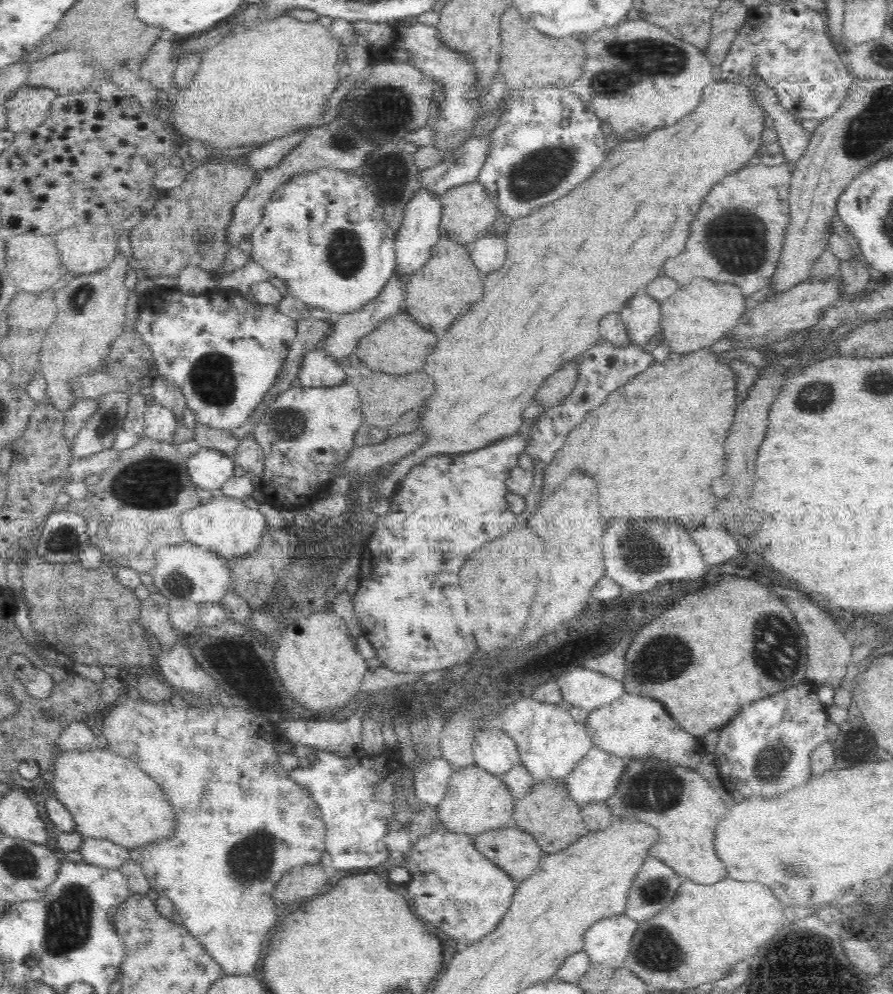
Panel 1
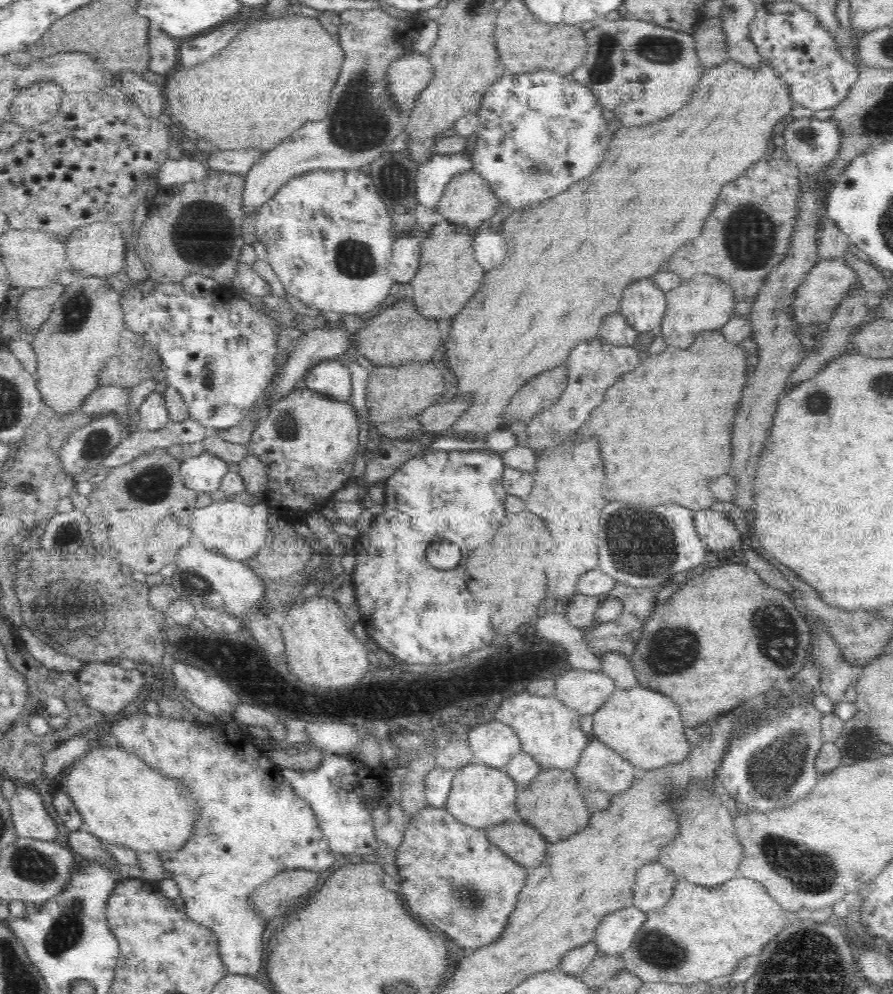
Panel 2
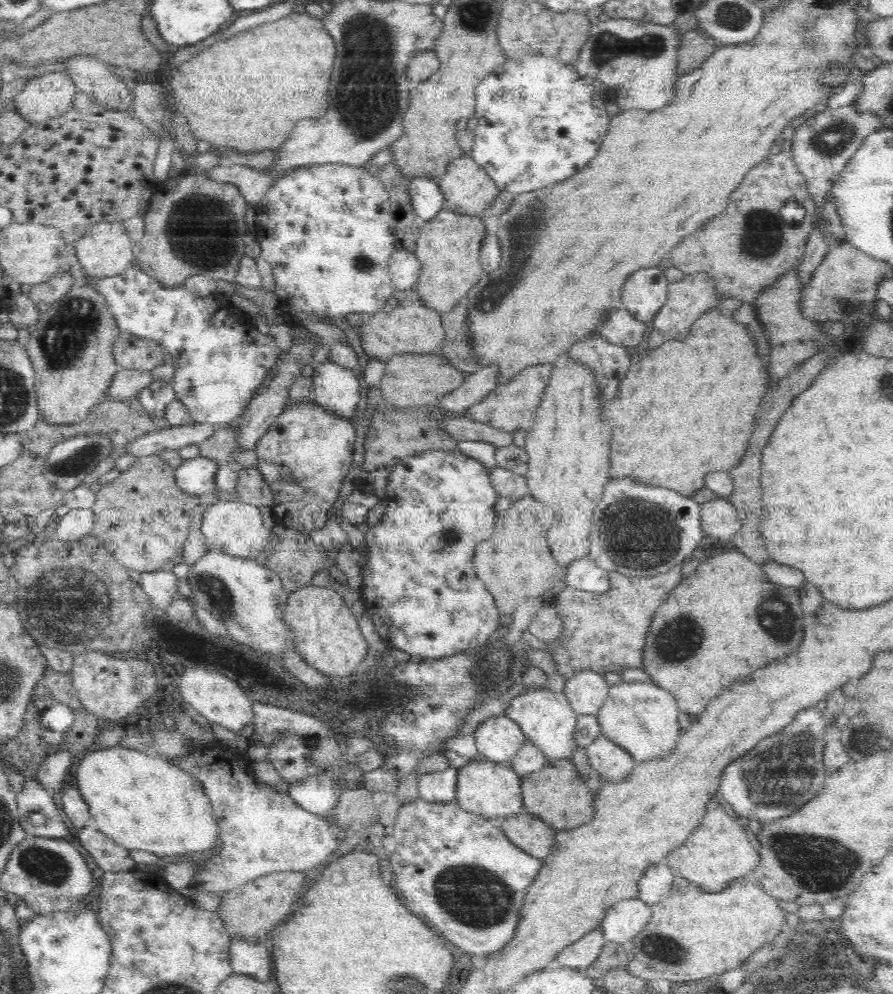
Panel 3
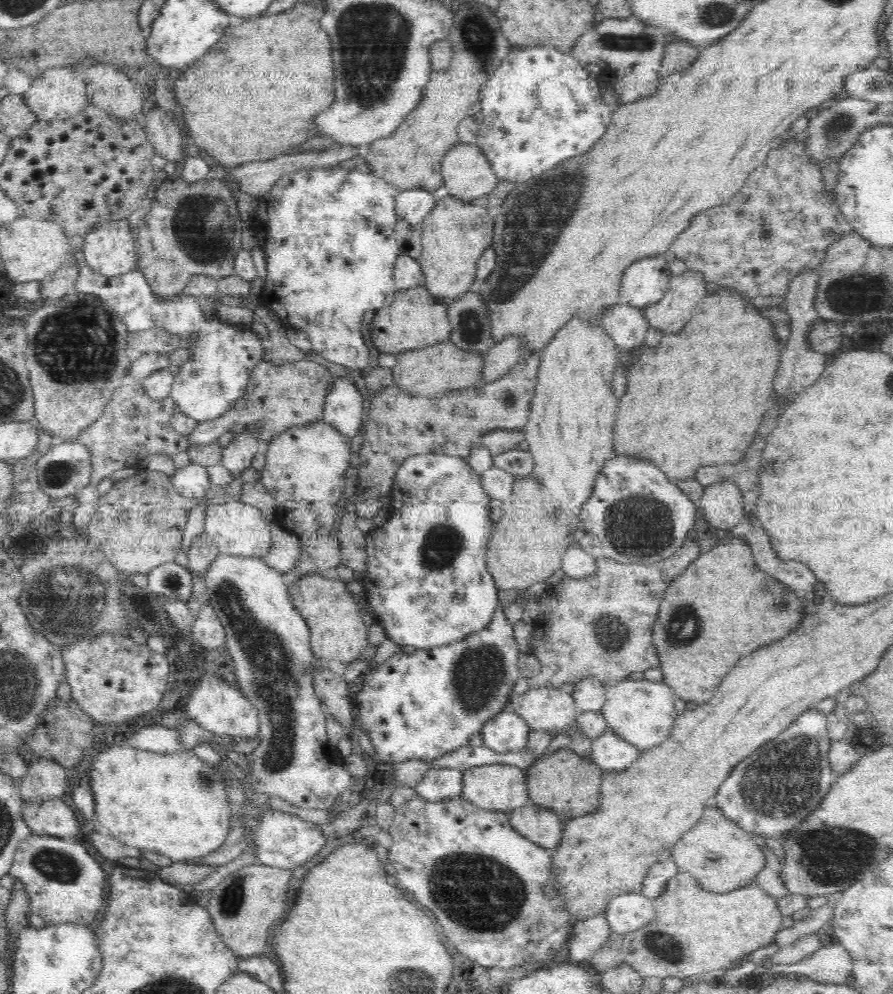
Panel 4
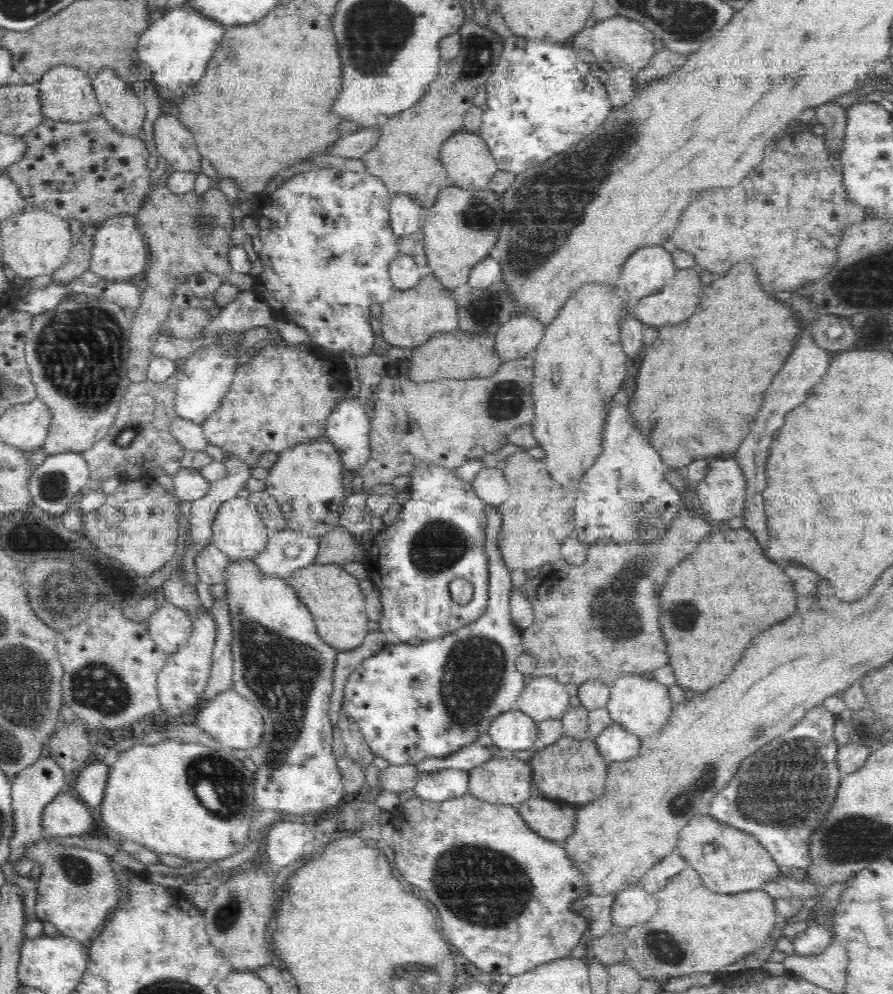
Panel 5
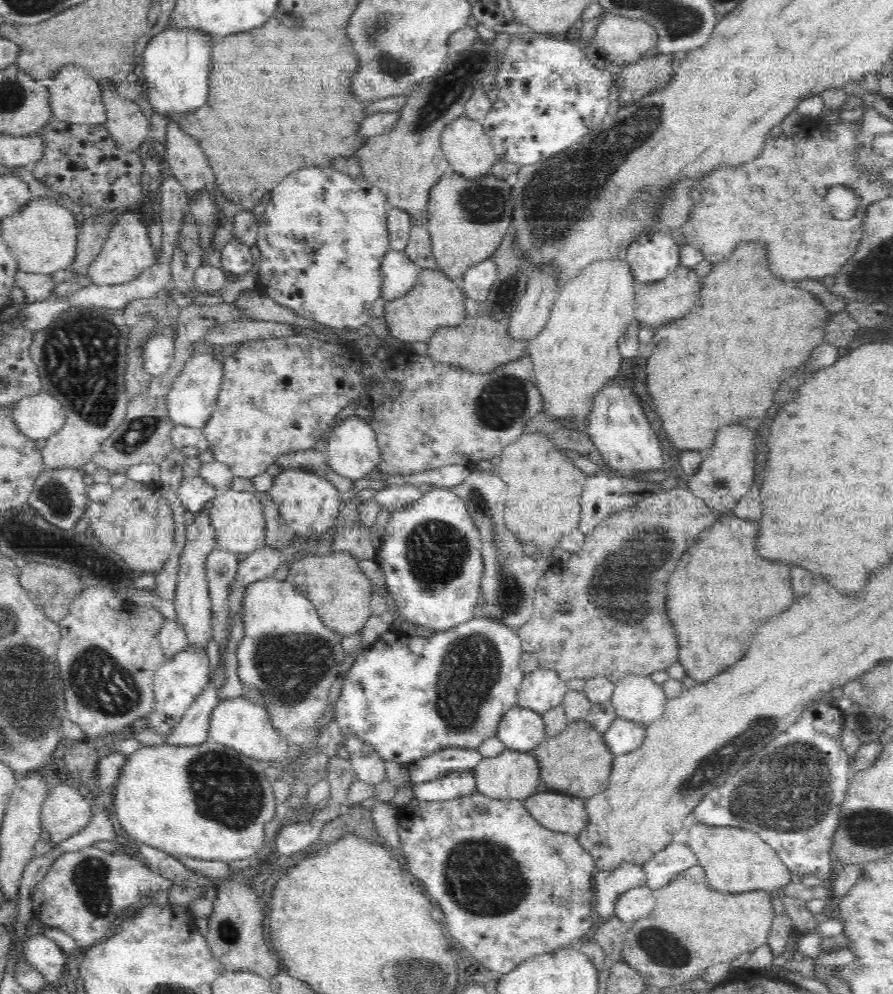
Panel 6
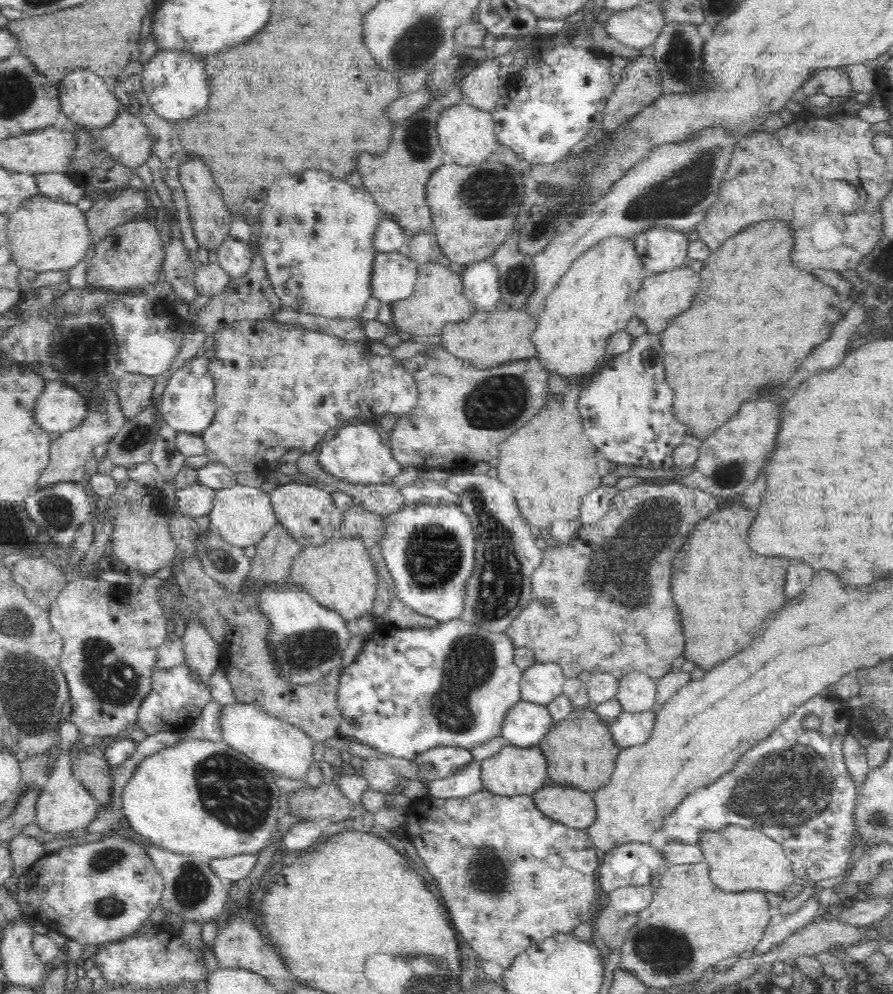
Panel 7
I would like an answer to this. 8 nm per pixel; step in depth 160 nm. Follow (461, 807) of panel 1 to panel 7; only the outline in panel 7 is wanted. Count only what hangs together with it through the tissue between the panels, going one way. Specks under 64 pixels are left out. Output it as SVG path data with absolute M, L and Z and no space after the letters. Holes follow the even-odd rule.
M507 745L498 754L478 762L484 789L498 796L531 795L546 786L547 760L539 747Z

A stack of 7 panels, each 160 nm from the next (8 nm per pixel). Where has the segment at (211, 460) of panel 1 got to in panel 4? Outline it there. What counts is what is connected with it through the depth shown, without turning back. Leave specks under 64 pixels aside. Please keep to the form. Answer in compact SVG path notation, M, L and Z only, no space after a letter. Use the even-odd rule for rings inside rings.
M190 463L176 469L171 477L174 488L183 496L199 500L205 498L210 488L210 479L205 466L198 463Z

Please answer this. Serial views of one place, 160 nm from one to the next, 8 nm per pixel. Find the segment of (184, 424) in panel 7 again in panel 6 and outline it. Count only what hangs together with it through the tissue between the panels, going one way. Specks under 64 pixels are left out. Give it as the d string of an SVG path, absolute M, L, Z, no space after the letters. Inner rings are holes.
M196 352L185 363L180 374L172 384L166 396L166 410L174 425L189 426L201 429L212 416L217 405L217 398L222 380L222 360L210 353Z

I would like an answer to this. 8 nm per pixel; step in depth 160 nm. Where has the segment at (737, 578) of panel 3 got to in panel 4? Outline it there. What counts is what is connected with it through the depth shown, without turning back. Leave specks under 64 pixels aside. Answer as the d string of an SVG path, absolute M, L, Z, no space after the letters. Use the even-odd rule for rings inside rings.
M736 535L733 540L719 544L709 552L701 554L685 572L674 578L674 582L664 594L652 634L659 660L658 667L663 674L663 684L670 687L678 698L696 704L704 704L714 696L720 680L736 666L740 658L758 650L758 646L774 644L786 634L794 632L802 618L802 604L798 600L798 594L792 594L782 582L756 570L758 566L752 550L742 536ZM722 614L726 616L726 622L718 626Z

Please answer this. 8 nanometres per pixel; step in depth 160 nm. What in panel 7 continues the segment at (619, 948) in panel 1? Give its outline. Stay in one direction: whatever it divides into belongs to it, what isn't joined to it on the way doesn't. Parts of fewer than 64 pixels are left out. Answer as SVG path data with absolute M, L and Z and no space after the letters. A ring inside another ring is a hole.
M624 886L612 890L607 895L610 904L624 914L636 914L650 906L654 900L654 890L650 886Z

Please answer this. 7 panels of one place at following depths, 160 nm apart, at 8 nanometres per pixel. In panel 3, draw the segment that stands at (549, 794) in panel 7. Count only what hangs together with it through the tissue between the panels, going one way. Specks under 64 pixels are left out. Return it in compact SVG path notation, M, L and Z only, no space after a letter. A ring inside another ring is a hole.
M523 811L501 819L498 824L506 838L534 858L545 858L552 850L556 830L542 819Z

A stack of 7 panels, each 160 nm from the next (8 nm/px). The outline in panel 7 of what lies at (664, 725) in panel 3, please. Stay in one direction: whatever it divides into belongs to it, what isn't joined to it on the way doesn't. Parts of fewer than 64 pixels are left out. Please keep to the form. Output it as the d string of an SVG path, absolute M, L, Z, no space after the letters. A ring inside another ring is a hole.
M633 671L619 679L615 699L624 712L638 713L653 710L656 696L656 680L642 672Z

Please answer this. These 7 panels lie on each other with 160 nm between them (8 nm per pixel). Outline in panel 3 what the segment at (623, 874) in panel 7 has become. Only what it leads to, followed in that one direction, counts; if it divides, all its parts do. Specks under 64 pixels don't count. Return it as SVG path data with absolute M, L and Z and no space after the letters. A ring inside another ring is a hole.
M601 927L594 928L574 944L562 949L556 958L555 965L584 971L598 958L600 950L607 943Z

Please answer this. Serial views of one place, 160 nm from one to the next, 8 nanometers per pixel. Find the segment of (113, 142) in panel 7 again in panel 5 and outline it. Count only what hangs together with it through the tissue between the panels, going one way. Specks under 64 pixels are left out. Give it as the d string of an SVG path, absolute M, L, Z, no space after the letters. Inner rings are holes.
M94 86L103 118L119 134L138 136L146 120L146 107L141 96L131 89L118 94L114 86Z

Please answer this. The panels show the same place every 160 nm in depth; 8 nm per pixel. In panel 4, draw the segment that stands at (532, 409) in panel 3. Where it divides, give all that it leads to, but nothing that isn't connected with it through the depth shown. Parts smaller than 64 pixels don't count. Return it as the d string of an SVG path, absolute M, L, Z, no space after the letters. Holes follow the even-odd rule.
M530 354L505 375L490 384L473 385L442 396L412 396L396 384L370 395L370 405L363 418L363 445L356 476L355 498L378 499L391 491L399 466L406 458L419 454L443 454L467 458L479 438L491 430L518 430L528 422L534 396L540 355Z

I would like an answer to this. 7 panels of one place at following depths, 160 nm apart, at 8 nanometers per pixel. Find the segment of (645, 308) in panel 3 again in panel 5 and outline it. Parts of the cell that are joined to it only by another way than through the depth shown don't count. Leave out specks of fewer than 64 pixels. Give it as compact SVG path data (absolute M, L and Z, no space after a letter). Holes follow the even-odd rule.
M646 246L632 254L622 268L622 282L632 303L656 294L675 274L676 265L662 246Z

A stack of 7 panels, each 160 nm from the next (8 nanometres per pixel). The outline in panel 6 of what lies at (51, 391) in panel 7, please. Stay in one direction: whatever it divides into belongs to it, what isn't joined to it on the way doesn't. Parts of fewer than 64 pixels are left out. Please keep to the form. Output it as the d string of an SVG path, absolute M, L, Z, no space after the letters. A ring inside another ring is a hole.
M44 390L21 398L20 402L13 404L12 420L30 440L47 439L64 424L65 410Z

